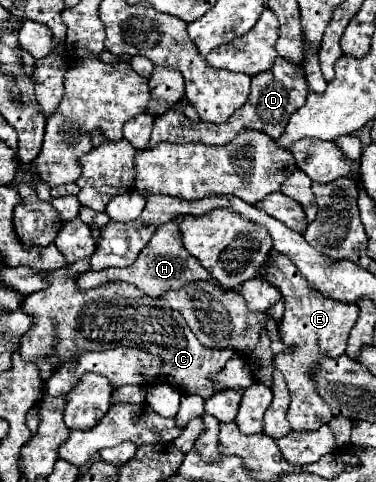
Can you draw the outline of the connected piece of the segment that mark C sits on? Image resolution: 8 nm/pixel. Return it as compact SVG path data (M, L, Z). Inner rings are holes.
M88 259L76 261L68 269L62 267L56 271L48 271L46 273L48 287L44 291L36 291L22 299L20 309L32 319L30 329L24 333L24 339L20 341L20 355L26 361L36 363L36 359L48 357L50 353L54 353L58 357L56 369L60 369L62 365L72 363L72 351L100 351L102 347L114 347L114 345L144 345L144 349L148 353L158 355L162 359L160 373L156 375L158 383L166 383L180 393L194 393L200 397L214 395L216 389L212 383L212 375L216 375L216 371L220 371L220 367L224 367L226 361L232 359L232 355L234 355L232 349L208 349L208 347L200 345L200 341L194 337L194 333L190 331L190 327L186 325L186 321L182 319L182 315L178 311L168 307L168 303L164 303L164 299L152 299L152 297L144 295L140 289L132 287L130 283L116 281L116 283L100 285L96 289L80 291L76 287L76 275L80 275L84 271L88 271Z

